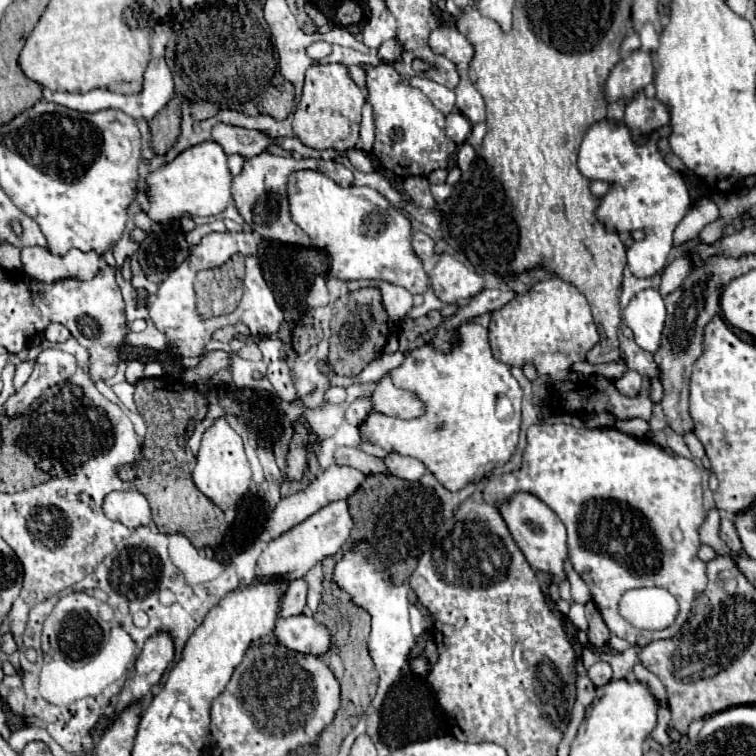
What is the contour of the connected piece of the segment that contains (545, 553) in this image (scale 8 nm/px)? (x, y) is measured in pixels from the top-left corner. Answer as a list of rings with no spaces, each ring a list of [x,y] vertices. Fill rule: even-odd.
[[[517,493],[507,503],[499,507],[515,543],[523,551],[525,559],[535,571],[549,571],[553,575],[553,583],[563,583],[567,579],[565,559],[567,559],[567,533],[561,519],[535,495]]]

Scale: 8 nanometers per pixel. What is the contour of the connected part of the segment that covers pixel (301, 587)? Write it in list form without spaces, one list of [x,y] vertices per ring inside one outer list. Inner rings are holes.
[[[303,579],[291,581],[291,587],[287,587],[287,595],[283,595],[279,617],[301,615],[305,609],[305,597],[307,597],[307,583]]]

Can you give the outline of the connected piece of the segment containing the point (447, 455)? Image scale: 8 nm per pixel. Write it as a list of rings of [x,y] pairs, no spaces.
[[[475,321],[463,323],[459,327],[459,343],[449,353],[441,353],[433,349],[431,341],[419,345],[407,355],[405,363],[399,369],[391,371],[391,379],[395,387],[417,393],[425,401],[427,411],[425,415],[409,421],[371,411],[363,421],[363,425],[359,427],[363,441],[423,461],[427,469],[439,479],[439,483],[449,491],[459,491],[467,483],[475,483],[483,479],[483,475],[489,473],[493,467],[499,467],[507,459],[511,459],[511,453],[515,451],[519,441],[523,391],[519,383],[513,379],[509,365],[493,357],[485,327],[477,325]]]

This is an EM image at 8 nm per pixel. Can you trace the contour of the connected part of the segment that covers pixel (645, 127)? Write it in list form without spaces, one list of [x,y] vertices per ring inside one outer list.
[[[637,93],[625,107],[625,127],[635,143],[645,143],[647,135],[669,124],[667,107],[656,98]]]

